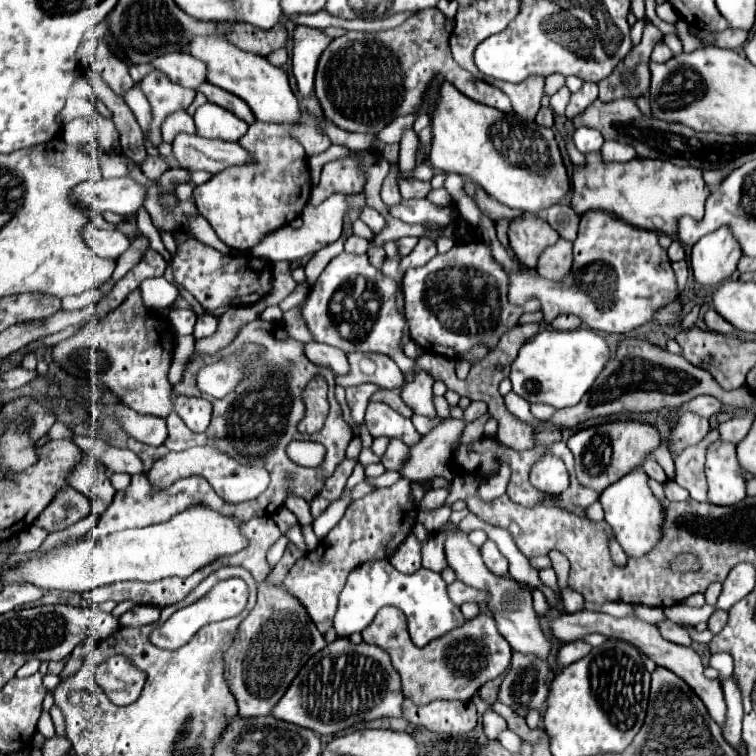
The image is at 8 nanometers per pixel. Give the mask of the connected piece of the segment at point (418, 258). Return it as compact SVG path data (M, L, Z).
M418 240L414 250L400 260L400 274L404 274L408 268L426 264L434 256L436 256L436 244L432 240Z

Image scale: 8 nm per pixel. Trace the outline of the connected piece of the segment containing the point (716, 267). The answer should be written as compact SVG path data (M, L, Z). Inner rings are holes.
M720 228L704 236L694 244L690 256L694 280L700 286L716 286L728 280L734 274L740 256L742 250L728 228Z

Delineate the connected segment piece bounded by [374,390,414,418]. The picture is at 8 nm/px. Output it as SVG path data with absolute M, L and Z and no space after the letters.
M380 390L380 392L374 394L374 400L380 400L380 402L384 402L384 404L392 406L396 412L400 412L400 414L406 416L406 418L412 418L412 414L414 414L412 408L408 408L408 406L402 402L400 390Z

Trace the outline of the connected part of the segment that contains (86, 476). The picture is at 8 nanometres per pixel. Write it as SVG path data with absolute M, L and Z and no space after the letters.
M86 452L82 456L84 456L82 462L78 462L76 468L70 470L66 482L68 486L82 492L90 500L92 512L100 516L112 504L116 490L110 484L110 476L106 474L108 470L100 462L100 458L96 454L86 454Z

